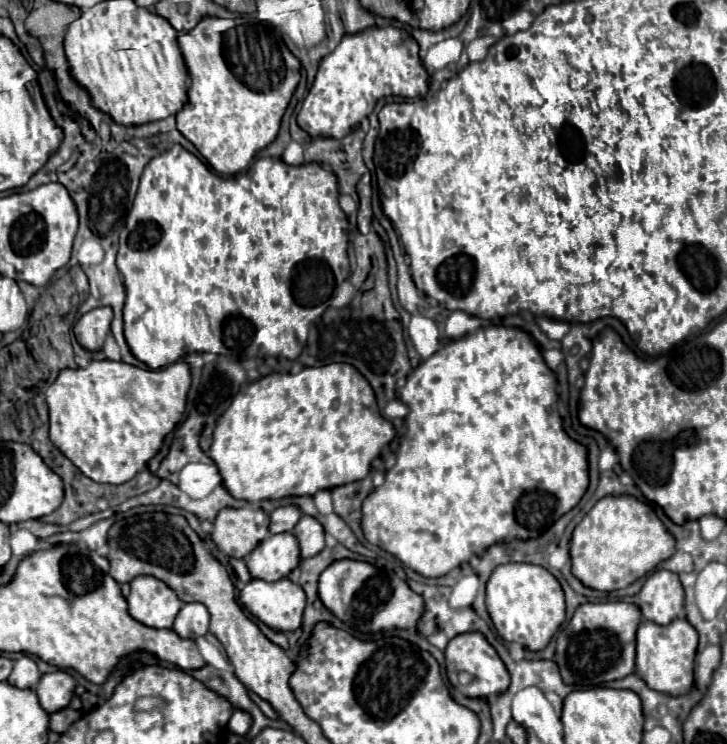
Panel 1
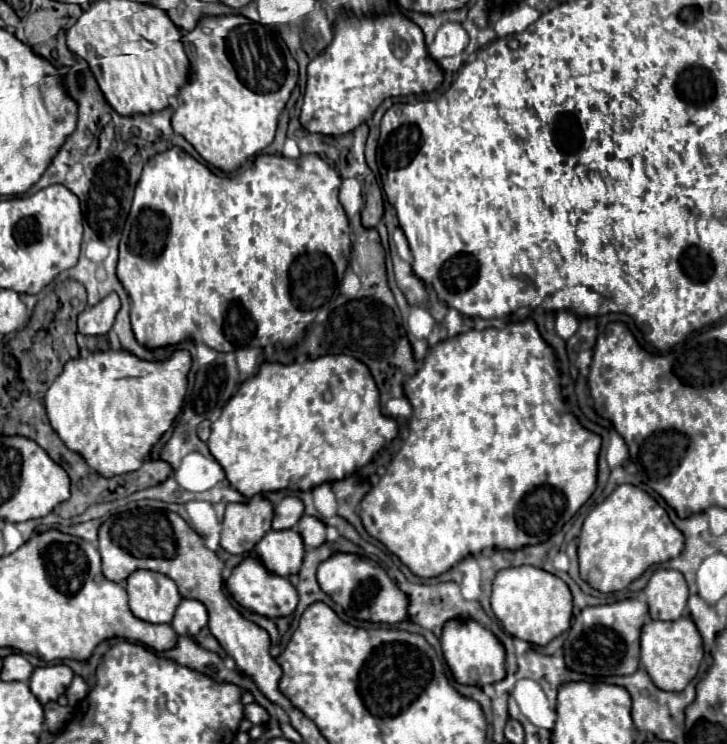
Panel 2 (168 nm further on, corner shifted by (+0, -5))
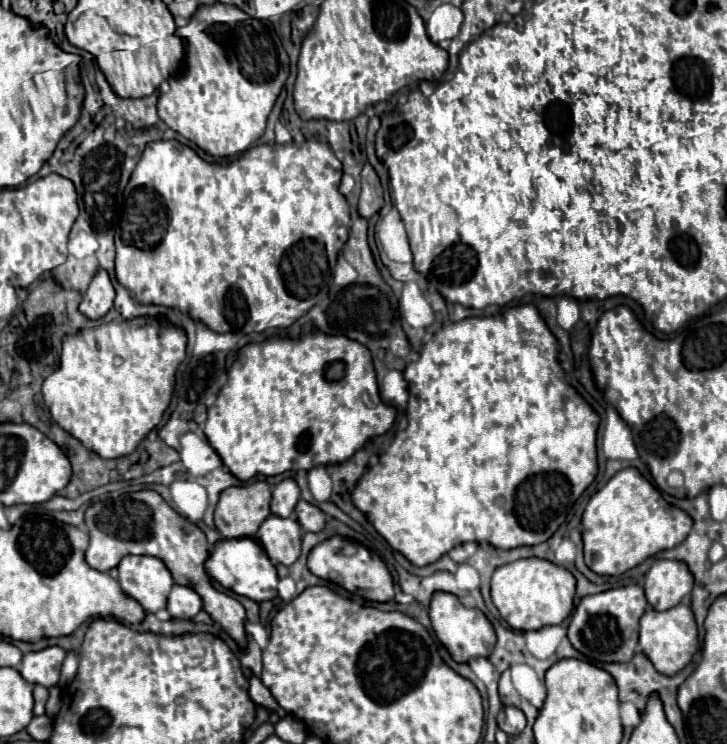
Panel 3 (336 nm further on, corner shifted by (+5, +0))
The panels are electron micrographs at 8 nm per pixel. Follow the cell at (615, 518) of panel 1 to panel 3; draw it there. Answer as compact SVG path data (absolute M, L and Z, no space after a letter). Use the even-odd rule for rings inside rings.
M634 467L618 471L586 505L582 515L584 561L598 575L622 575L644 559L682 543L692 519L664 501L660 491Z

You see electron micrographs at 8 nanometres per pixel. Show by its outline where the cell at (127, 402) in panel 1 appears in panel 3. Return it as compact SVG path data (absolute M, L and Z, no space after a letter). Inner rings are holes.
M140 319L140 323L128 323L128 321L120 321L120 323L102 323L90 329L84 329L76 335L66 335L62 341L62 363L60 369L56 369L50 377L44 379L42 383L42 397L44 403L52 415L52 419L66 431L70 433L74 439L78 439L88 451L104 457L104 459L118 459L118 457L126 457L130 453L136 451L136 447L140 445L140 441L162 421L162 415L166 411L166 407L172 401L172 391L174 391L174 377L176 377L176 369L178 365L184 361L186 357L186 335L182 329L178 327L170 327L164 321L154 321L154 319Z

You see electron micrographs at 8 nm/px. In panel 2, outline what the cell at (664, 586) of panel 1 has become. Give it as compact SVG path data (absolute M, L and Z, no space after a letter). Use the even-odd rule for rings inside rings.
M665 568L655 570L651 580L649 580L649 584L645 586L643 594L647 596L649 614L651 614L653 620L677 620L677 618L681 618L685 614L687 598L689 598L689 588L687 588L685 578L677 570L665 570Z

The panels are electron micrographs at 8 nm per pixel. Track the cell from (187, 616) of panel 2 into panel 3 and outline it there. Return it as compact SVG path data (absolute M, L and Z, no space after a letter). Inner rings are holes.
M174 585L168 597L168 613L172 619L192 619L202 611L202 599L190 587Z

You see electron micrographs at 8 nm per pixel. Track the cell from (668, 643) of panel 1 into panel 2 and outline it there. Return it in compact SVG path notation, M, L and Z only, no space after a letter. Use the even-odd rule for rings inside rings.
M689 616L673 622L651 620L641 632L641 664L651 676L653 684L667 692L681 692L697 674L703 660L703 640Z

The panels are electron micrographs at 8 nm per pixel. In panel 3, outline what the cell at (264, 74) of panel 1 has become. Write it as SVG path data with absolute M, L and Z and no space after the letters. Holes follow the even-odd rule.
M224 3L200 7L190 17L188 25L180 27L176 35L186 41L186 69L178 75L172 75L168 81L170 91L160 95L160 119L212 157L232 157L246 151L264 135L266 119L288 79L288 55L280 43L280 37L268 21L254 19L242 9Z

